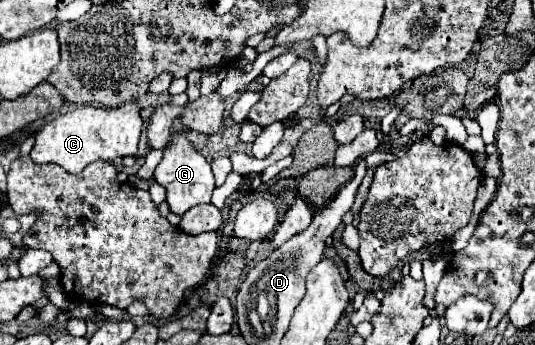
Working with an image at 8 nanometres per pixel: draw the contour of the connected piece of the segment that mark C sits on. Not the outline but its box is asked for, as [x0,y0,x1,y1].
[30,102,142,174]

